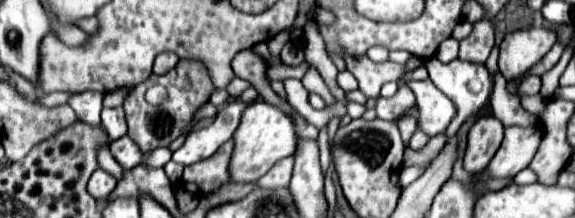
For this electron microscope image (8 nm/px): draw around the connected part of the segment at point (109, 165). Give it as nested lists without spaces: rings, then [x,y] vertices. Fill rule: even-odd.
[[[104,147],[102,151],[100,151],[100,155],[98,155],[98,163],[100,163],[100,167],[106,171],[106,173],[114,173],[114,177],[120,181],[122,179],[122,167],[118,167],[118,163],[112,159],[112,155],[108,153],[108,149]]]

